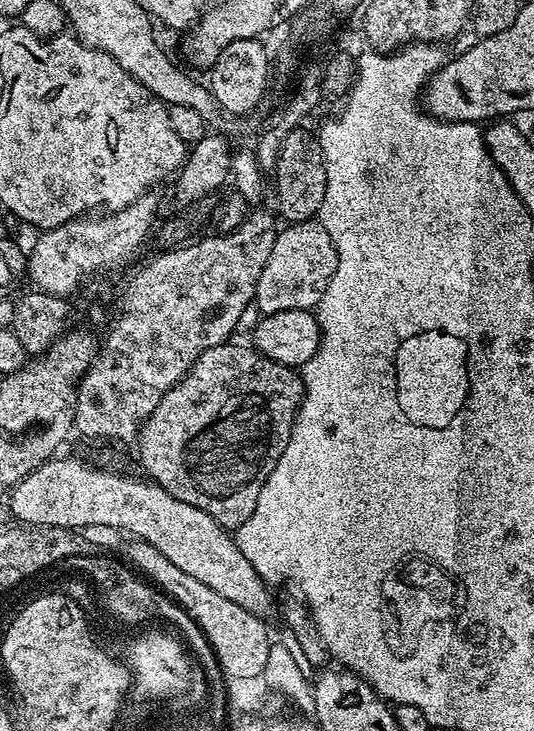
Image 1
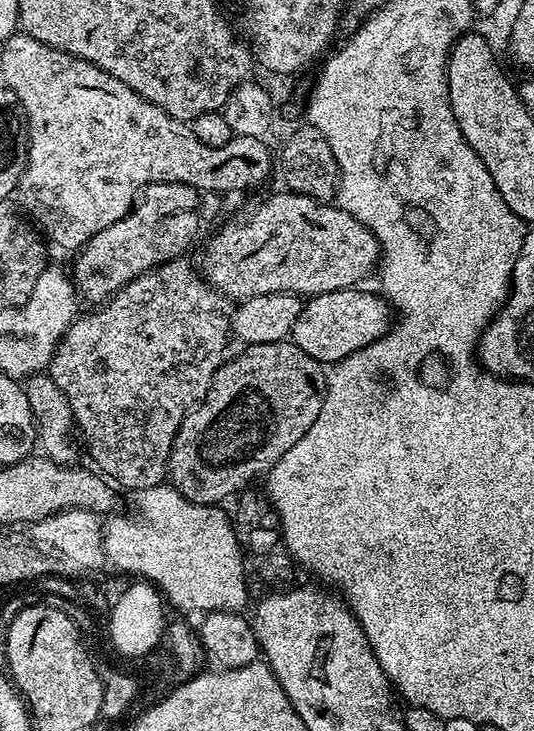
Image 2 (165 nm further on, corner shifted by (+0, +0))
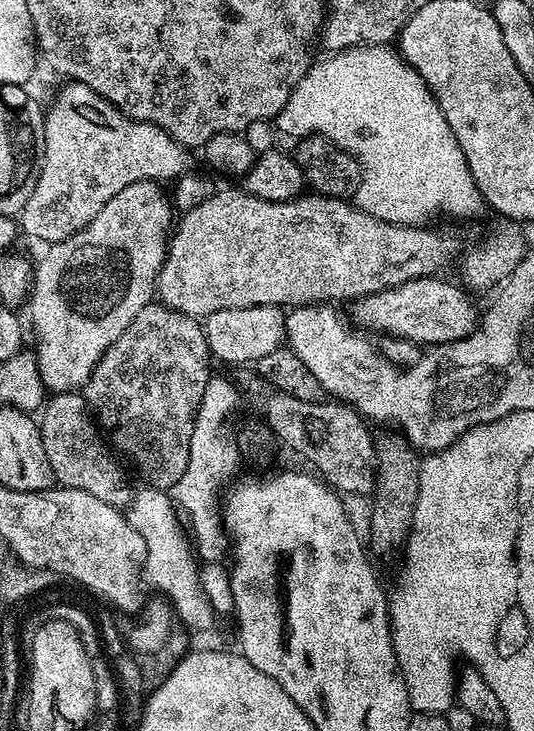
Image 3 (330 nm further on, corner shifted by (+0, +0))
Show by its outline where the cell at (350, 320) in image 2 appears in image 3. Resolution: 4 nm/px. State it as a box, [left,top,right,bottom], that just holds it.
[350,275,478,346]

